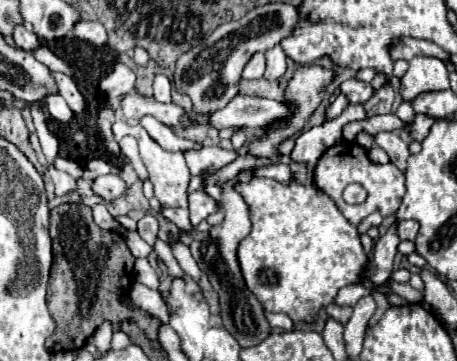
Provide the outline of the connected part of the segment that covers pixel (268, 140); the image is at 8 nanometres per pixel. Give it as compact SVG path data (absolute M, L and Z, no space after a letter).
M300 66L300 68L296 70L294 78L290 80L288 88L286 88L286 98L288 98L288 102L294 106L292 120L280 122L280 124L278 124L278 126L276 126L266 138L256 140L256 142L250 146L250 154L258 156L258 158L262 158L262 156L272 158L274 164L276 164L276 158L278 158L278 150L276 150L276 146L278 146L284 138L288 138L288 136L292 136L292 134L296 134L296 132L300 132L300 130L304 128L304 124L308 122L310 114L312 114L312 112L316 110L316 106L320 104L322 94L324 94L324 88L326 88L328 82L332 80L332 74L334 74L332 70L326 70L326 68L320 68L320 66Z

